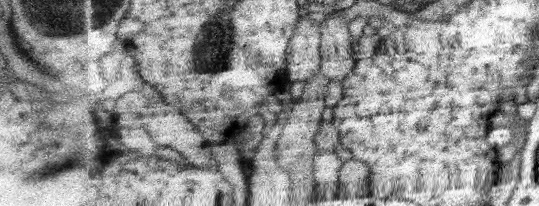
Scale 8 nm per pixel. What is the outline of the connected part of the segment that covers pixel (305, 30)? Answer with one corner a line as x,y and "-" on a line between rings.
305,18
300,21
295,40
291,40
288,52
287,77
288,83
297,81
307,82
313,74
319,74
322,64
321,28
315,21

